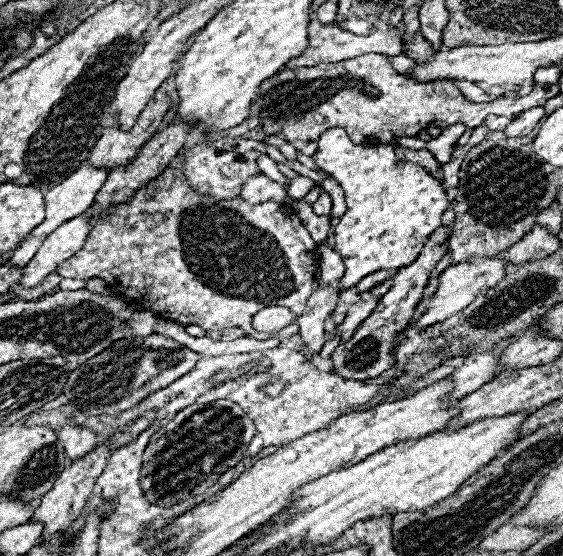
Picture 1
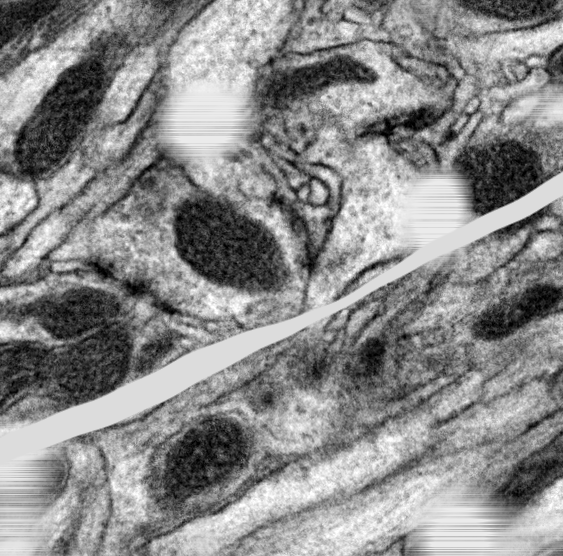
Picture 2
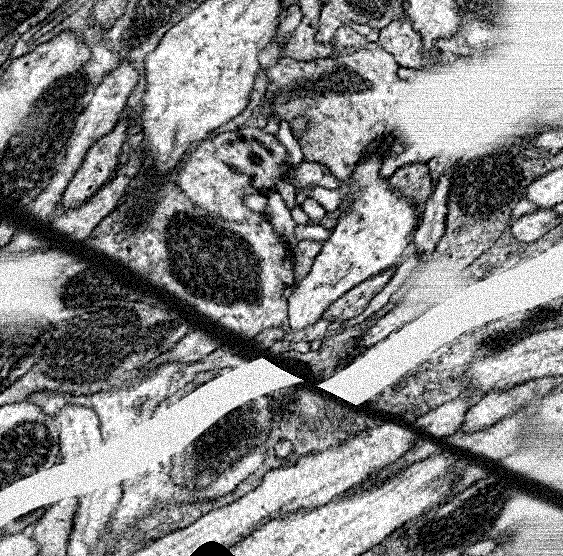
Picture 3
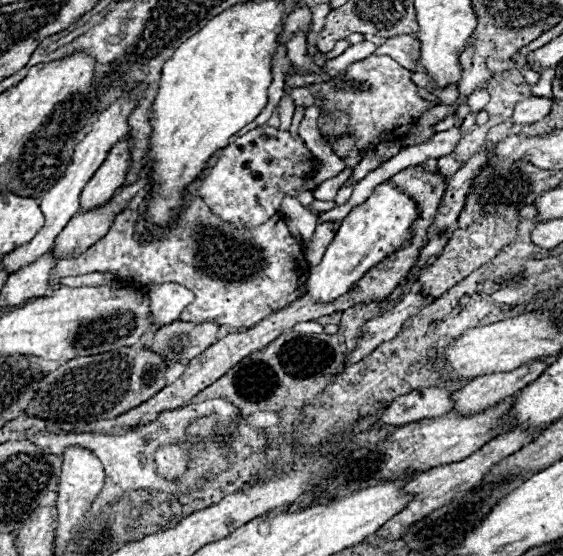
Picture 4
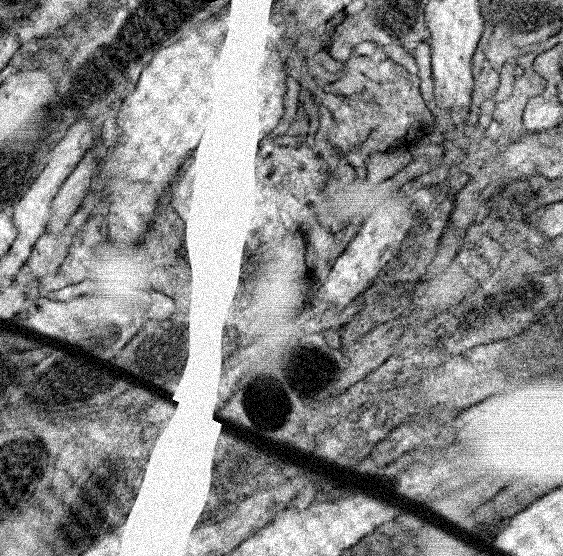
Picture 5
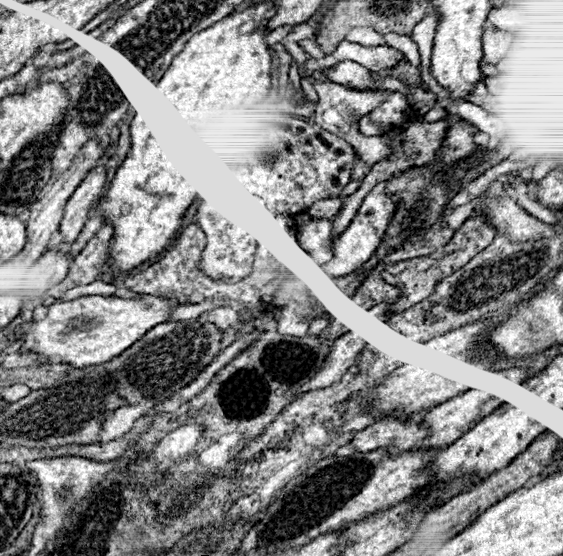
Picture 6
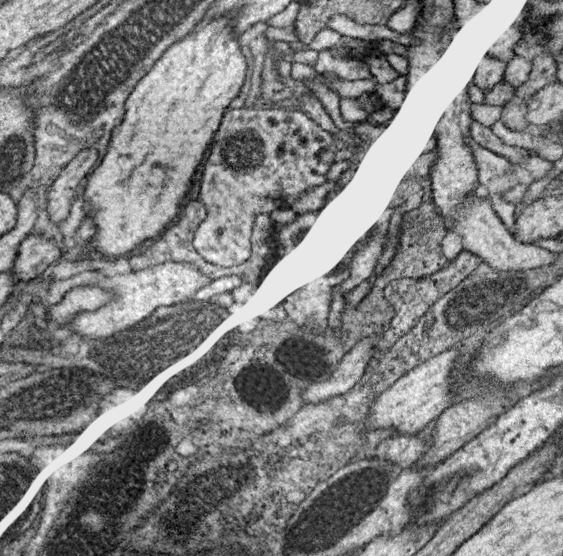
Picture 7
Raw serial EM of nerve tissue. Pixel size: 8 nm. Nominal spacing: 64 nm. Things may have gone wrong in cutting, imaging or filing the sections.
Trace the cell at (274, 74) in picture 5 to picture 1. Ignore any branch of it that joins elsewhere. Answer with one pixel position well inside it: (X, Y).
(250, 40)

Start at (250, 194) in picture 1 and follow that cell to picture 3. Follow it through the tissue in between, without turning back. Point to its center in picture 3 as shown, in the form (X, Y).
(255, 202)

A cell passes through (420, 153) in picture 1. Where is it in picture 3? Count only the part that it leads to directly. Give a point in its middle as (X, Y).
(416, 179)

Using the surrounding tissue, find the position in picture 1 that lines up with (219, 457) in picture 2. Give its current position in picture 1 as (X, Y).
(214, 446)

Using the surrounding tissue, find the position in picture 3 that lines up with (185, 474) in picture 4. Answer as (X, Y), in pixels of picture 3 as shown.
(207, 470)

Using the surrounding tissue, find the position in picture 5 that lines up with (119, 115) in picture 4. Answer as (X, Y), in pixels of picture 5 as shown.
(95, 118)

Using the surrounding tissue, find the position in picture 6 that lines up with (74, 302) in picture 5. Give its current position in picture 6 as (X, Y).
(81, 302)

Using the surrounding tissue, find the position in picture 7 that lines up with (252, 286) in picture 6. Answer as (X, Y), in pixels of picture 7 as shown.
(251, 266)

